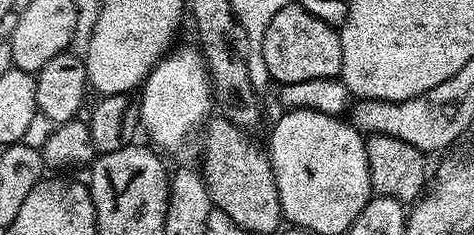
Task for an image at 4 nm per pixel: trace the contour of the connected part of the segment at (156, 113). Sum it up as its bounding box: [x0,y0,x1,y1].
[138,46,214,151]

